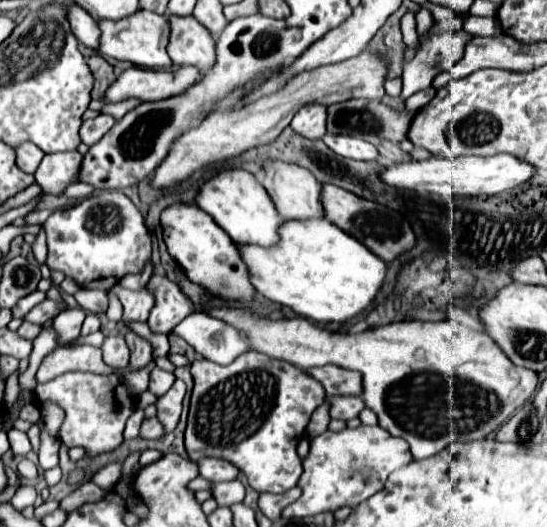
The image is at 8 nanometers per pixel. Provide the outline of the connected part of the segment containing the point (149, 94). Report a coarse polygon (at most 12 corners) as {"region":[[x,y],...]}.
{"region":[[193,66],[175,70],[127,68],[109,86],[101,110],[125,98],[177,96],[201,78]]}

